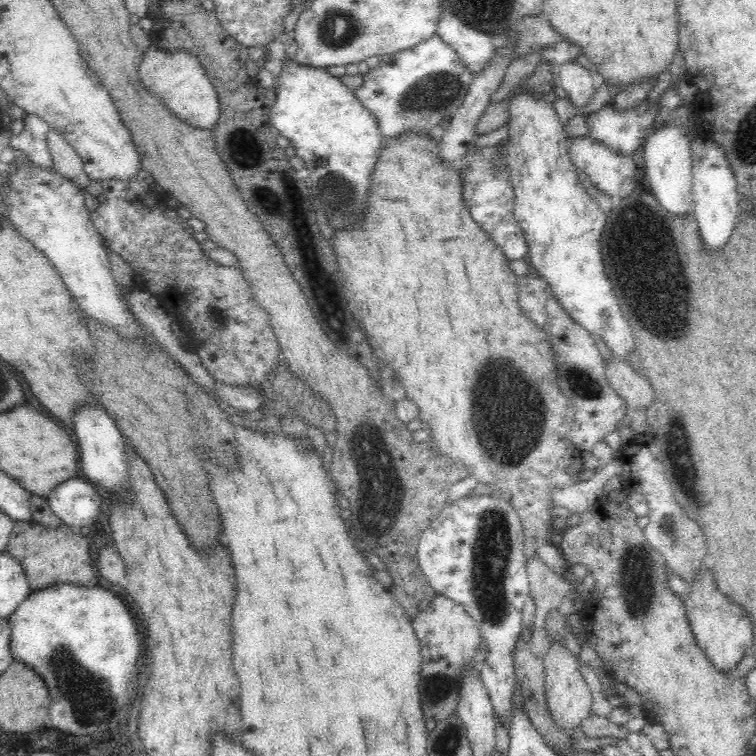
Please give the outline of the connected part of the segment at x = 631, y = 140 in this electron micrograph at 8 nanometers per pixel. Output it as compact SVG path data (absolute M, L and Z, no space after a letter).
M647 98L639 105L634 105L631 109L618 109L611 103L607 103L599 111L587 114L586 122L589 136L622 156L632 156L642 148L642 144L645 143L647 136L652 132L652 122L656 120L658 110L660 110L658 101L648 103Z

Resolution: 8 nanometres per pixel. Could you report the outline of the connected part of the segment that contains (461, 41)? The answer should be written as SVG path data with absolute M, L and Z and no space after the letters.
M446 6L439 14L435 33L458 53L460 60L472 71L472 76L487 65L497 43L497 35L464 24Z

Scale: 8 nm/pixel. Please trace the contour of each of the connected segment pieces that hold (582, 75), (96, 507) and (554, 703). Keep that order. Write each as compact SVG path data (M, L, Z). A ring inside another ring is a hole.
M568 61L560 66L560 86L568 93L575 107L582 108L592 99L595 88L590 71L578 61Z
M71 478L57 484L47 496L52 512L69 526L86 526L100 516L100 496L94 483L84 478Z
M551 641L548 654L543 658L545 666L544 688L546 691L546 703L550 709L552 719L560 729L564 729L566 735L573 737L575 728L588 718L591 711L592 697L590 688L586 685L582 674L578 670L582 662L575 656L564 643Z

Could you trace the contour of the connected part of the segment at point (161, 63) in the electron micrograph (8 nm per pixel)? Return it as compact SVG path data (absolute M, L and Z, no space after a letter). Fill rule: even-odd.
M155 41L147 48L138 68L140 83L154 95L160 96L176 118L193 128L212 129L219 118L219 94L208 79L202 62L184 49L164 48Z

